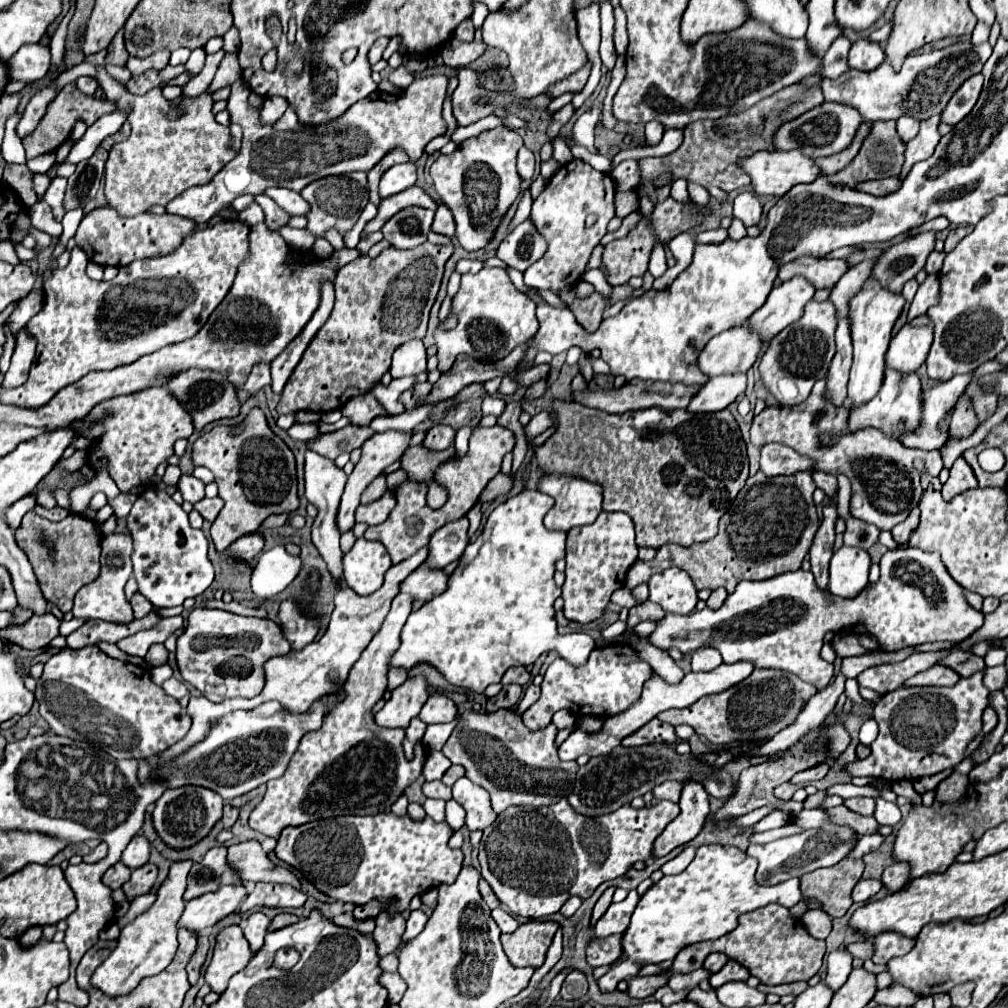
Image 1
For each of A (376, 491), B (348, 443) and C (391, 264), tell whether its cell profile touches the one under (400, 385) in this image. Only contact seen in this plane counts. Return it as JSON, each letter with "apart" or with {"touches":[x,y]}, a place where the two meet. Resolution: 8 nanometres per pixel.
{"A":"apart","B":"apart","C":{"touches":[373,384]}}

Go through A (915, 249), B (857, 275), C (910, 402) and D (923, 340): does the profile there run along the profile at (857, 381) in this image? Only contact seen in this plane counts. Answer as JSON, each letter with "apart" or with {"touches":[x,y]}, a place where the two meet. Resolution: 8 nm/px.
{"A":{"touches":[884,287]},"B":{"touches":[855,296]},"C":{"touches":[874,395]},"D":{"touches":[885,353]}}

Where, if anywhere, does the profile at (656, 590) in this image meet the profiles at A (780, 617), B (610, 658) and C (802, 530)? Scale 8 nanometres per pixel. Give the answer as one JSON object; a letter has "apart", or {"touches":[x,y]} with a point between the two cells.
{"A":{"touches":[680,613]},"B":"apart","C":{"touches":[680,568]}}

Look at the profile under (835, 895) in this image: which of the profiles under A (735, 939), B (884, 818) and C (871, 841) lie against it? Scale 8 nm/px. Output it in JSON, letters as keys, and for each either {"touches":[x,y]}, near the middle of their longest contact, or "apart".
{"A":{"touches":[792,915]},"B":"apart","C":{"touches":[854,858]}}

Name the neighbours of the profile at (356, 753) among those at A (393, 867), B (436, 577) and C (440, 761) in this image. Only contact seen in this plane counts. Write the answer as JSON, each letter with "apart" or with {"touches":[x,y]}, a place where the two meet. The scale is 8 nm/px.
{"A":{"touches":[331,817]},"B":{"touches":[407,594]},"C":{"touches":[424,763]}}

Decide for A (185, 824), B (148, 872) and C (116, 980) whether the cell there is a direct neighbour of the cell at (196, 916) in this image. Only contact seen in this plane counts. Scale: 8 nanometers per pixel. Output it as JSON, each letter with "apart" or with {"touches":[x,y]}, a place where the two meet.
{"A":"apart","B":"apart","C":{"touches":[180,915]}}

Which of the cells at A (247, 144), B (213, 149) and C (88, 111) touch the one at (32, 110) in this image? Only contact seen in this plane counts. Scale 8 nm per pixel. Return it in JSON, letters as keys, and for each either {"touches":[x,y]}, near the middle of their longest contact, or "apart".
{"A":"apart","B":{"touches":[53,88]},"C":{"touches":[42,117]}}

